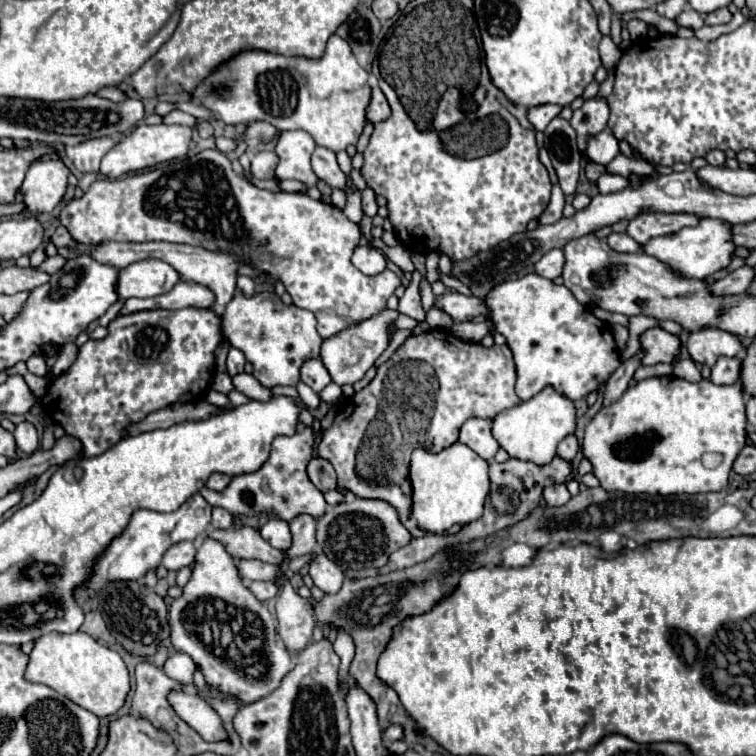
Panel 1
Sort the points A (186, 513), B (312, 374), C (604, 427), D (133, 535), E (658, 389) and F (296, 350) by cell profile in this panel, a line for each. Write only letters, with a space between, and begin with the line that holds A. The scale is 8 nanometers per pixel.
A D
B
C E
F

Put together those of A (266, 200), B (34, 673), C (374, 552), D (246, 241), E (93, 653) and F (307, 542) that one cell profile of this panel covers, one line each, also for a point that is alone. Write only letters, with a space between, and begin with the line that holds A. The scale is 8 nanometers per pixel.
A D
B E
C
F

